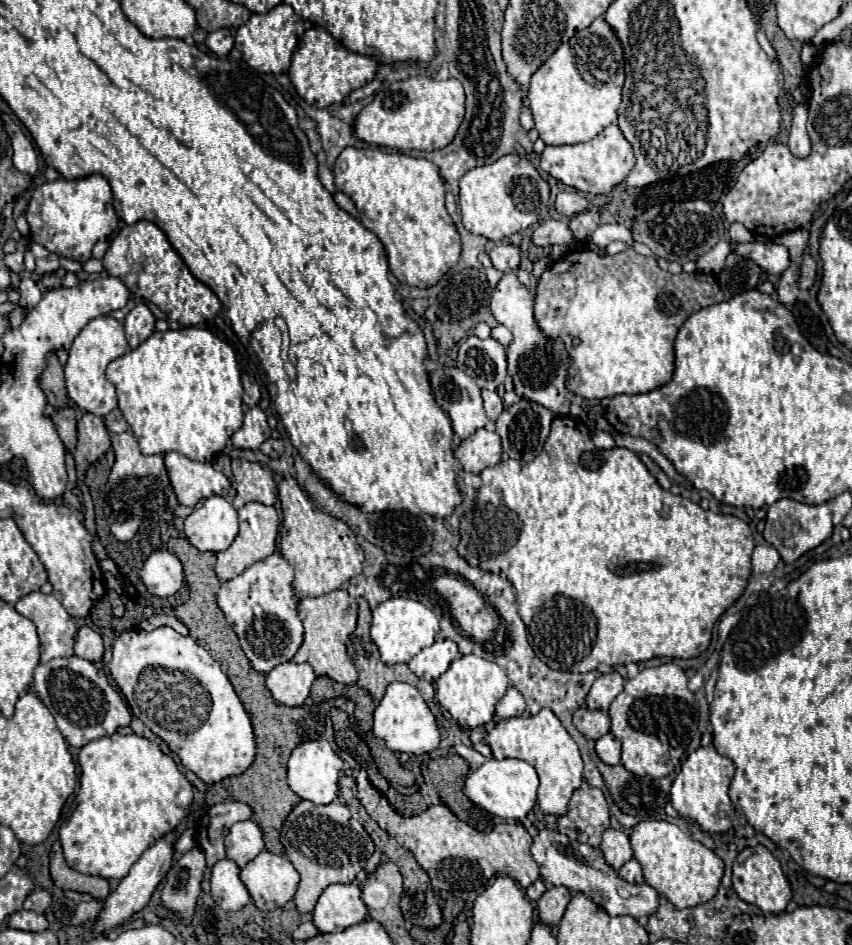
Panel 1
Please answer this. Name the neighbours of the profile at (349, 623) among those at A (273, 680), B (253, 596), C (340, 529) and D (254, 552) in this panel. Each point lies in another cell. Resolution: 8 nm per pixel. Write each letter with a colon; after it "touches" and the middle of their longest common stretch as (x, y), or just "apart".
A: touches (308, 664)
B: touches (303, 629)
C: touches (322, 594)
D: apart

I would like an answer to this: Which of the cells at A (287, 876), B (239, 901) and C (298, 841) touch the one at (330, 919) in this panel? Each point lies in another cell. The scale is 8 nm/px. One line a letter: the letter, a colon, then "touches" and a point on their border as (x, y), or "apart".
A: apart
B: apart
C: touches (326, 887)

